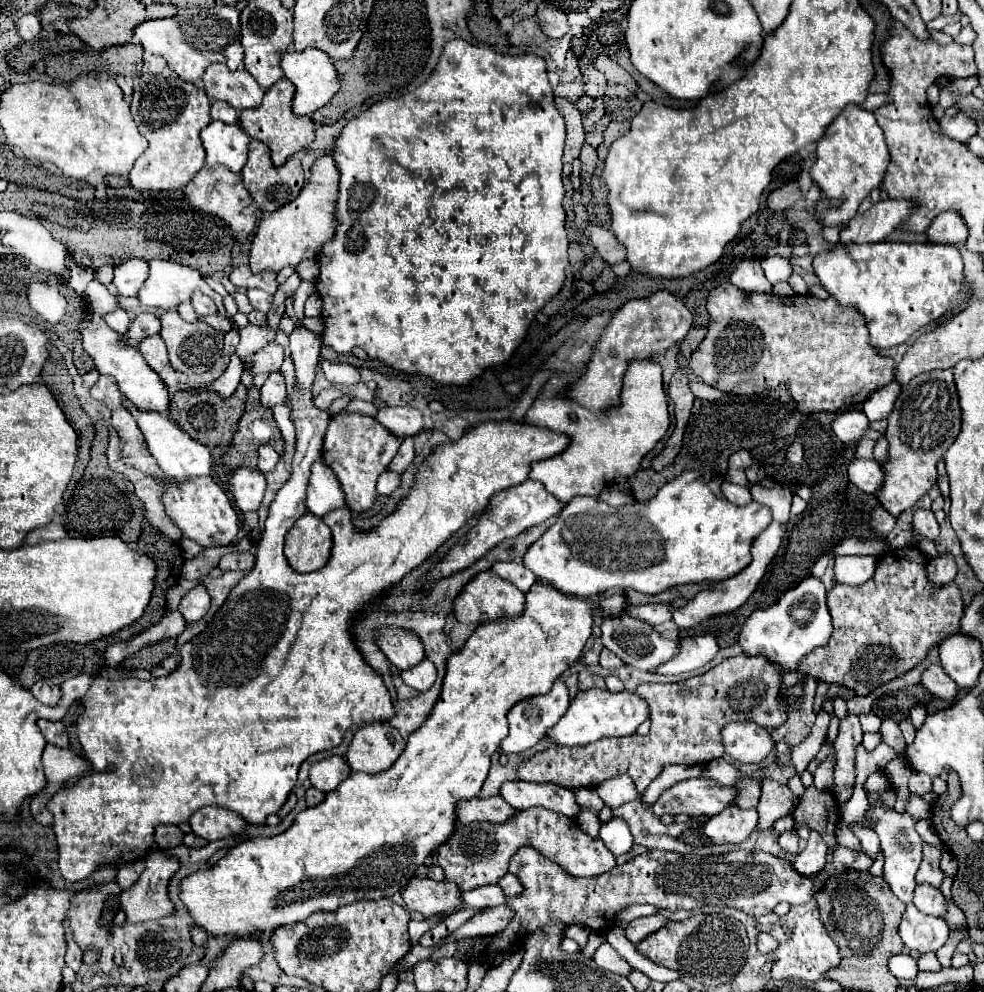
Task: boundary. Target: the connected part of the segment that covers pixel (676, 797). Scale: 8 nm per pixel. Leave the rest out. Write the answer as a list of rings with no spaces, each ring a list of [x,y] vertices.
[[[689,778],[665,790],[655,806],[659,808],[661,816],[687,814],[695,818],[719,814],[723,808],[733,804],[733,798],[737,798],[735,788],[725,788],[703,778]]]

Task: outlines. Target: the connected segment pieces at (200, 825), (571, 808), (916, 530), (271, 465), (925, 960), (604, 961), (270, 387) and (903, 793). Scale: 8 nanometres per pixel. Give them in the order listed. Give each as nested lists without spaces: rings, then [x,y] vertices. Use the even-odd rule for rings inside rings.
[[[205,806],[197,810],[189,818],[189,824],[197,836],[209,842],[227,838],[227,836],[237,836],[241,834],[241,830],[249,826],[249,822],[245,822],[239,814],[225,810],[225,808],[213,808],[213,806]]]
[[[505,782],[501,786],[501,798],[515,810],[527,810],[537,806],[565,814],[567,818],[575,818],[581,812],[581,808],[575,804],[573,792],[553,782]]]
[[[917,510],[913,516],[913,544],[919,548],[921,540],[931,540],[935,542],[939,538],[939,522],[935,520],[931,510]]]
[[[261,446],[259,448],[259,470],[261,472],[273,472],[279,462],[279,454],[271,446]]]
[[[927,952],[927,954],[923,954],[923,956],[919,956],[919,970],[929,970],[929,972],[935,972],[935,970],[939,970],[941,966],[939,966],[939,962],[937,962],[937,956],[935,956],[935,952]]]
[[[603,942],[597,952],[593,954],[593,962],[597,962],[597,966],[601,966],[603,970],[627,976],[631,972],[631,966],[615,952],[615,948],[609,942]]]
[[[271,372],[269,378],[265,380],[265,384],[261,386],[261,406],[265,408],[273,408],[277,404],[283,404],[287,400],[285,394],[285,380],[281,376],[281,372]]]
[[[895,758],[891,760],[885,770],[883,770],[889,778],[889,784],[891,788],[895,790],[897,794],[897,802],[895,802],[895,810],[905,810],[907,802],[909,802],[909,796],[911,796],[911,790],[907,788],[907,780],[909,780],[909,766],[905,764],[905,760],[901,758]]]

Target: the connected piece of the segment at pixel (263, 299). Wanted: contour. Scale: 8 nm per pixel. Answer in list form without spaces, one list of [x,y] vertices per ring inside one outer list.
[[[249,290],[249,292],[247,292],[247,298],[249,298],[251,306],[253,306],[255,310],[261,310],[261,312],[267,312],[269,306],[271,306],[271,300],[273,300],[273,296],[265,294],[263,290]]]

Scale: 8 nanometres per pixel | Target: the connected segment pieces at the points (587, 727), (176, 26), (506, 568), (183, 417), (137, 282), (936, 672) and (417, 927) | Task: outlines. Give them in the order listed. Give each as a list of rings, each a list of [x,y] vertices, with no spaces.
[[[581,690],[571,700],[571,706],[563,714],[561,722],[557,722],[557,726],[553,726],[545,734],[545,738],[551,740],[555,746],[575,748],[575,746],[587,746],[607,736],[627,736],[627,734],[633,734],[637,726],[649,718],[647,712],[649,710],[645,706],[645,700],[633,692],[625,690],[625,692],[613,694],[607,690]]]
[[[215,6],[215,8],[181,8],[171,18],[157,18],[139,24],[133,30],[135,40],[143,46],[145,52],[161,56],[167,60],[167,66],[177,72],[179,78],[193,82],[203,76],[205,68],[213,62],[223,62],[231,70],[237,70],[243,62],[243,50],[237,42],[237,10],[233,6]]]
[[[495,562],[491,568],[497,576],[501,576],[503,580],[511,582],[513,586],[521,588],[523,592],[527,592],[531,588],[531,584],[537,580],[531,570],[527,570],[523,564],[511,564],[511,562]]]
[[[243,384],[237,386],[233,398],[221,398],[213,390],[181,390],[181,392],[175,392],[175,396],[171,398],[171,406],[173,406],[171,418],[191,438],[195,438],[197,442],[201,442],[205,446],[217,446],[217,444],[229,446],[233,440],[233,434],[237,430],[237,422],[243,414],[243,408],[245,408],[245,392],[247,392],[247,388]]]
[[[129,260],[119,266],[115,266],[115,278],[113,284],[121,296],[137,296],[145,282],[149,266],[145,260]]]
[[[931,664],[923,676],[921,676],[921,684],[937,698],[943,700],[951,700],[957,694],[957,684],[943,672],[943,668],[939,664]]]
[[[437,914],[437,916],[431,916],[431,918],[423,919],[421,921],[411,920],[408,925],[408,932],[412,945],[419,944],[419,936],[423,935],[423,932],[435,928],[439,922],[443,922],[443,914]]]

